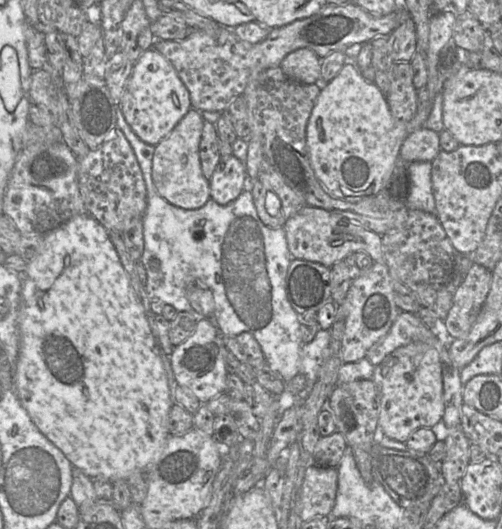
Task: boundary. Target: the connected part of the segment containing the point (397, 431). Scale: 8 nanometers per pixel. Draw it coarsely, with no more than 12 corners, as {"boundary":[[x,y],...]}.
{"boundary":[[410,343],[374,368],[382,433],[406,443],[444,415],[439,352]]}

